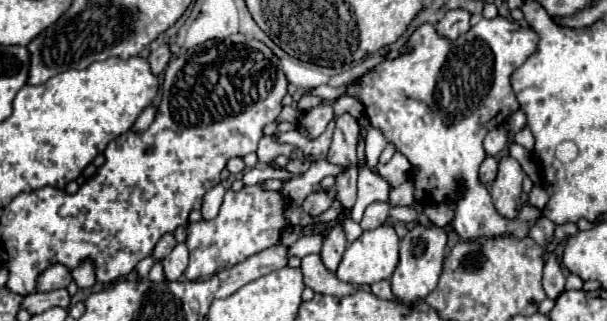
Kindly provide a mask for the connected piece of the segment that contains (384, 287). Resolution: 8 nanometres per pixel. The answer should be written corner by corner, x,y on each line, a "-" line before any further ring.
380,280
380,282
374,282
370,288
372,288
372,294
376,294
378,298
384,298
384,300
392,300
392,298
394,298
392,288
390,288
390,280

